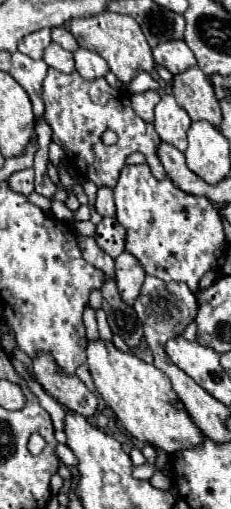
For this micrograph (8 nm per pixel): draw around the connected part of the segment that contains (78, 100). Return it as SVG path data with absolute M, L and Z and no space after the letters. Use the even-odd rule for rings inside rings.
M49 69L45 85L43 85L43 103L45 103L43 117L47 117L47 123L51 125L53 141L63 147L71 167L79 175L91 179L97 187L113 189L117 185L125 159L135 151L147 157L147 165L151 167L157 179L165 177L165 169L157 157L161 139L155 133L153 123L145 123L143 119L135 115L135 111L131 109L129 93L125 99L121 89L113 89L105 79L87 81L77 71L67 75L57 69ZM107 129L113 129L119 135L119 141L111 147L103 145L101 141L101 135Z

